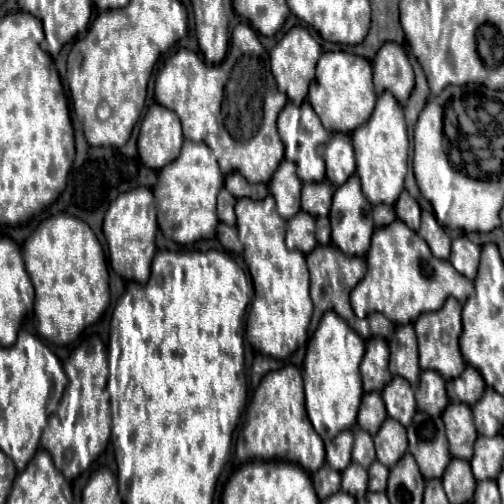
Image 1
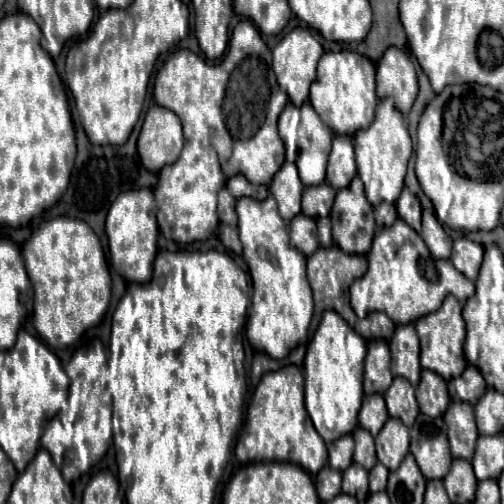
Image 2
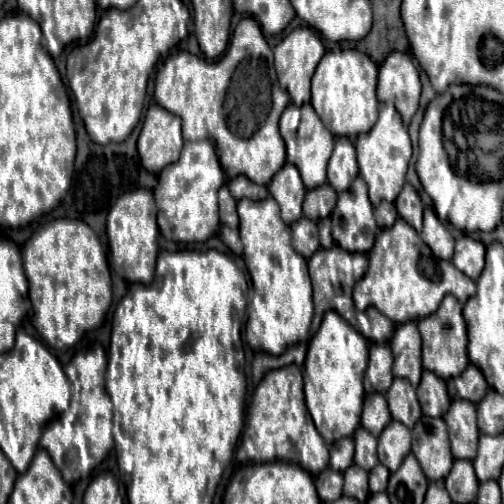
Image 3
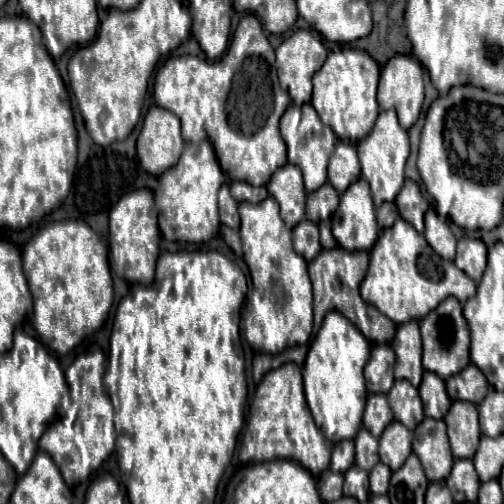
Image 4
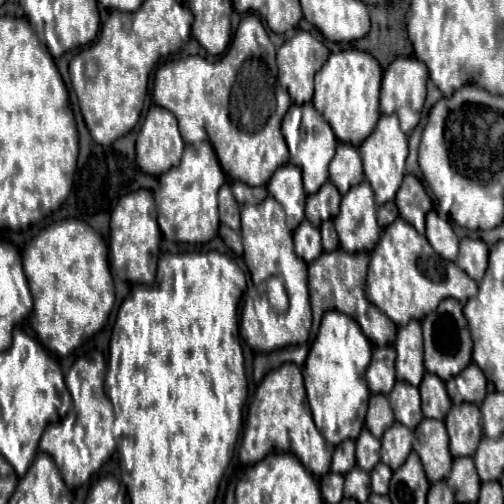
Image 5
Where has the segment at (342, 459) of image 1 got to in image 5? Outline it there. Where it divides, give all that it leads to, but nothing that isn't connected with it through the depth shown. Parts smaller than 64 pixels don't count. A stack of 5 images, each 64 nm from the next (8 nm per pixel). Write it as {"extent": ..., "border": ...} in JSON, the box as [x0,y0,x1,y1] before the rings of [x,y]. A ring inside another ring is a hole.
{"extent":[330,440,356,474],"border":[[[344,440],[344,444],[338,444],[334,448],[330,470],[346,474],[356,466],[356,456],[354,456],[354,440]]]}

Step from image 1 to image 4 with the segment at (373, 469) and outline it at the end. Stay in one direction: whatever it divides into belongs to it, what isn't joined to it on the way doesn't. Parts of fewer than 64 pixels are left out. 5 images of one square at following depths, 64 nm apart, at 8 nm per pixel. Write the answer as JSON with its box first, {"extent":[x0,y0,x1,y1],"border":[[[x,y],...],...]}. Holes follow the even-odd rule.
{"extent":[370,464,390,494],"border":[[[376,464],[370,472],[370,490],[374,494],[386,494],[388,490],[388,480],[390,480],[390,468],[386,464]]]}

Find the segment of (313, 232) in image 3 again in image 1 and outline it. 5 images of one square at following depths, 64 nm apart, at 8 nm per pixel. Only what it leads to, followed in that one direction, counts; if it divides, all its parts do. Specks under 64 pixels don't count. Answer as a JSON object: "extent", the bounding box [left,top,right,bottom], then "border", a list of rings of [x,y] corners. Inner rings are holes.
{"extent":[286,212,316,254],"border":[[[298,212],[286,224],[286,246],[289,249],[302,250],[308,254],[316,246],[314,238],[314,218],[308,212]]]}

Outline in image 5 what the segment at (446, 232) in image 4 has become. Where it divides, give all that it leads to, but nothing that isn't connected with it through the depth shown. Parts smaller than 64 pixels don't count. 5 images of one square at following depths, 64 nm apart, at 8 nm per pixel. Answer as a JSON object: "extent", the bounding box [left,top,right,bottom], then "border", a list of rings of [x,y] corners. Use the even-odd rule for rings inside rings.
{"extent":[426,210,458,260],"border":[[[430,210],[426,214],[426,238],[440,256],[444,256],[446,260],[456,260],[458,238],[456,238],[452,226],[446,220],[438,218],[436,210]]]}

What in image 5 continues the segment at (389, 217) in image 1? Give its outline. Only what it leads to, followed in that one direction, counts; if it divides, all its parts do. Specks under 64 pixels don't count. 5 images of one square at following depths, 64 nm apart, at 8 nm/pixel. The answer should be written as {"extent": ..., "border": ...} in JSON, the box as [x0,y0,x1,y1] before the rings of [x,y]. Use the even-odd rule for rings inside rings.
{"extent":[378,202,398,228],"border":[[[388,202],[388,204],[380,206],[380,210],[378,210],[378,220],[380,220],[380,226],[382,226],[382,228],[386,228],[388,224],[392,224],[396,218],[398,218],[398,208],[396,208],[394,202]]]}

